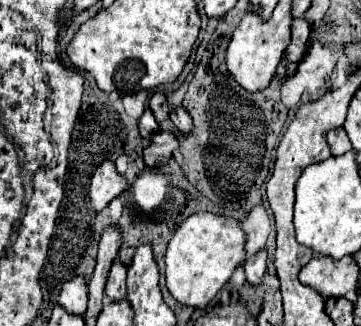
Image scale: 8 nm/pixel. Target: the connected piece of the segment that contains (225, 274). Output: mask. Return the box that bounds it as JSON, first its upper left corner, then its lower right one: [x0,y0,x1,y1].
[166,212,246,308]

